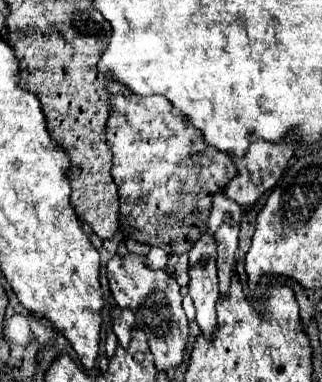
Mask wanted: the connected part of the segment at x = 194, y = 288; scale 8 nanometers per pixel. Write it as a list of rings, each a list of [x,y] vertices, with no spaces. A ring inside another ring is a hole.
[[[207,260],[207,266],[197,264],[189,270],[191,282],[189,282],[189,296],[193,298],[197,318],[195,322],[201,328],[201,334],[205,338],[211,338],[213,326],[215,326],[215,304],[219,294],[219,282],[217,282],[217,268],[213,260]]]

